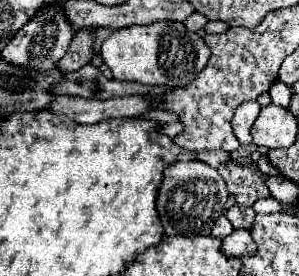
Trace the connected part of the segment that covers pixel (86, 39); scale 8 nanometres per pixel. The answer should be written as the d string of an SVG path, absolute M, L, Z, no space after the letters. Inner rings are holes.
M77 30L77 32L73 34L73 42L71 42L71 46L69 46L69 52L67 52L65 58L63 58L61 70L75 72L75 70L79 70L81 66L89 64L89 60L93 58L91 46L93 46L91 30Z

